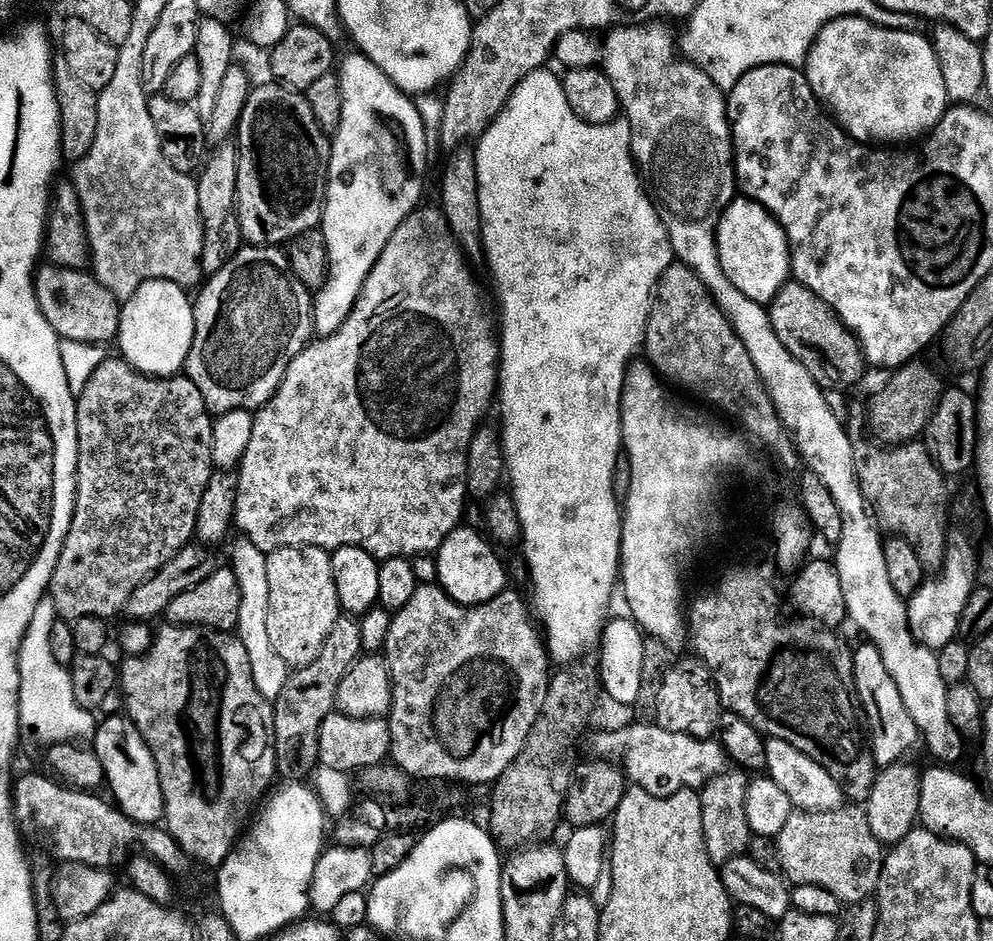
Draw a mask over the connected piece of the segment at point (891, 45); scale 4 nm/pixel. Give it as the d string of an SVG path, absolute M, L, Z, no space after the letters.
M860 16L831 20L817 34L808 52L806 75L816 99L831 113L836 123L853 140L869 146L900 146L907 136L919 141L925 133L936 127L950 107L942 66L936 57L933 41L927 35L880 28Z

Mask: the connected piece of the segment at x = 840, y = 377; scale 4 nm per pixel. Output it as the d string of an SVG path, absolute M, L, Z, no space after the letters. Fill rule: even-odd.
M789 282L772 299L771 326L780 344L801 362L822 389L852 388L860 380L862 349L853 332L842 323L832 307L804 284Z

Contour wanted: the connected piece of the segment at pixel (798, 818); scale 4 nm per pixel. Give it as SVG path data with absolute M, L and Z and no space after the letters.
M793 811L779 836L775 837L774 844L780 855L779 871L789 885L821 888L834 899L841 900L845 906L851 906L875 897L886 852L881 842L871 833L864 814L844 815L843 811Z

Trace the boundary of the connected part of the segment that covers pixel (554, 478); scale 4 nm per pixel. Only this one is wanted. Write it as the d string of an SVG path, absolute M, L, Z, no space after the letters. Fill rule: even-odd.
M547 67L539 68L520 83L508 99L508 107L485 130L484 135L479 137L474 149L486 268L492 271L492 276L496 279L496 290L500 294L498 412L524 412L522 444L503 444L506 476L508 480L512 479L510 495L516 502L523 543L536 544L536 565L533 563L530 568L530 585L532 584L532 592L536 595L534 612L544 619L542 632L546 637L546 648L550 656L564 656L564 652L583 653L586 648L584 644L597 639L601 631L600 619L612 600L612 591L615 588L617 591L618 588L622 508L615 500L612 483L616 455L622 449L620 399L624 393L624 379L628 377L629 367L633 363L632 355L641 351L644 342L644 331L648 325L656 284L664 271L674 263L674 253L668 228L656 213L656 206L645 189L635 160L632 159L632 131L627 119L617 118L610 124L588 124L578 118L570 102L566 102L563 79L548 71Z

